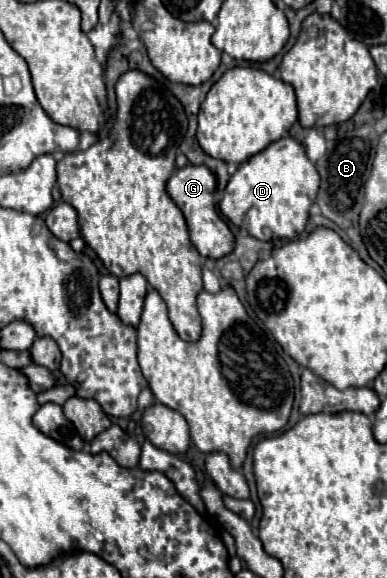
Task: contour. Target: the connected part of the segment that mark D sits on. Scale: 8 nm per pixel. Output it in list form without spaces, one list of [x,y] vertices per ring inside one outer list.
[[[282,137],[238,167],[224,189],[220,211],[236,227],[246,229],[260,241],[294,239],[306,227],[308,211],[316,201],[318,189],[320,175],[306,157],[304,147],[292,137]]]

